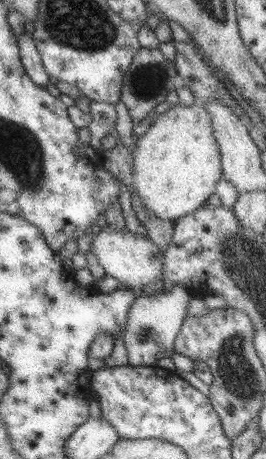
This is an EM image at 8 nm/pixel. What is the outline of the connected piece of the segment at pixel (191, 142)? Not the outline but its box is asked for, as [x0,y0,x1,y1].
[133,103,223,222]

